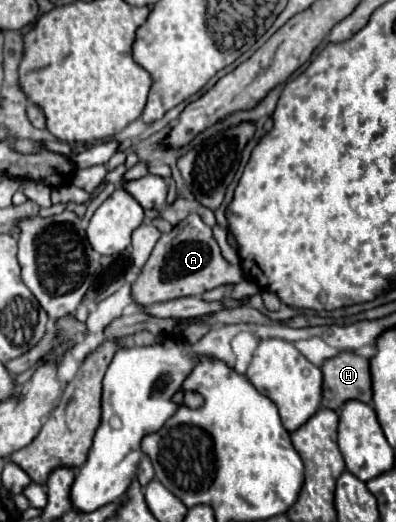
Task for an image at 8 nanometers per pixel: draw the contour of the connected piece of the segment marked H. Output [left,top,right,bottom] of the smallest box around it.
[322,351,372,409]

